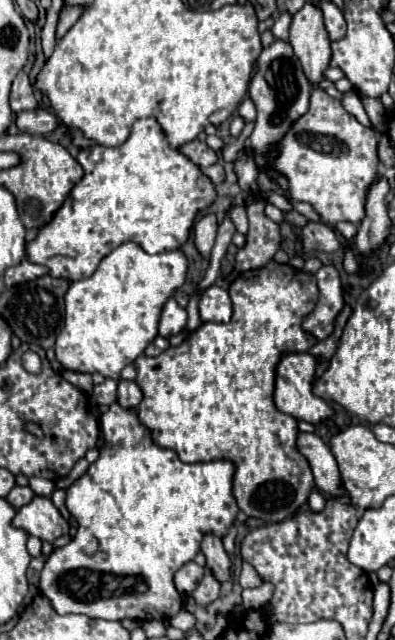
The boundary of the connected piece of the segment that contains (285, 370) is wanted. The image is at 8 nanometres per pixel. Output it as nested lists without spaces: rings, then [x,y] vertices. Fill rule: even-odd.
[[[288,351],[280,357],[278,365],[276,365],[276,387],[274,387],[274,403],[276,407],[286,413],[292,415],[296,419],[308,421],[308,423],[320,423],[322,419],[332,415],[332,409],[328,407],[328,403],[320,397],[316,397],[312,393],[312,377],[314,377],[314,369],[316,369],[316,359],[310,353],[298,353],[298,351]]]

